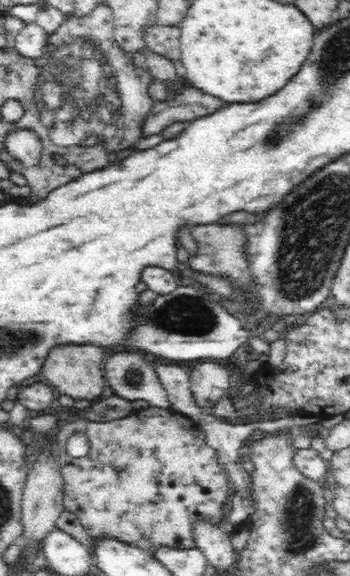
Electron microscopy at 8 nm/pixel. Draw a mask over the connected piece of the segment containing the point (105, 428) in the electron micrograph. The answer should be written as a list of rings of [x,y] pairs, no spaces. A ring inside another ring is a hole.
[[[149,405],[146,409],[134,410],[128,416],[110,422],[94,422],[84,416],[64,424],[53,433],[56,436],[54,459],[64,481],[64,508],[78,515],[91,538],[108,535],[150,552],[161,544],[192,549],[195,548],[192,523],[208,519],[218,524],[227,512],[233,489],[225,466],[219,463],[216,452],[208,447],[199,426],[170,408]],[[75,432],[84,432],[88,436],[90,451],[84,458],[72,458],[66,453],[66,439]]]

